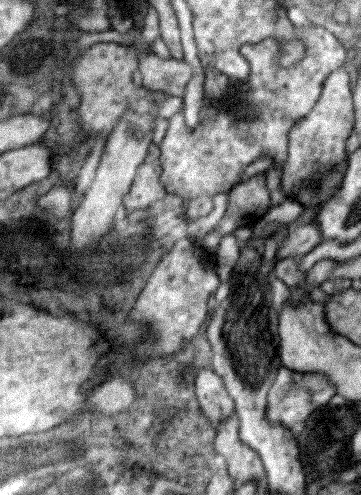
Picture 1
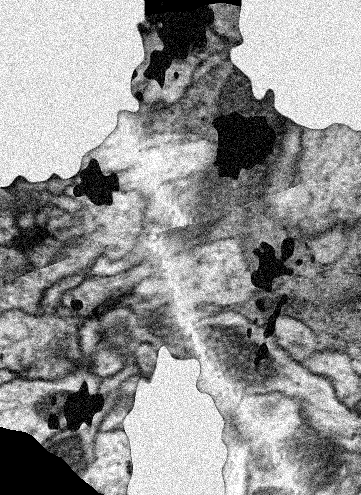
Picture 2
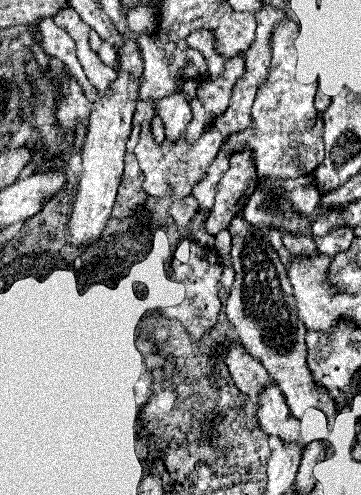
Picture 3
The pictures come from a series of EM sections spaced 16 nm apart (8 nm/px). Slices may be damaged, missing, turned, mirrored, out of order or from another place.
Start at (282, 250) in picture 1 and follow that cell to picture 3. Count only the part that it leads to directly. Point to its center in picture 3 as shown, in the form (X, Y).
(307, 199)

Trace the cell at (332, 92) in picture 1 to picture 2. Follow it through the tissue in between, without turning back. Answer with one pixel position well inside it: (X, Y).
(47, 348)

